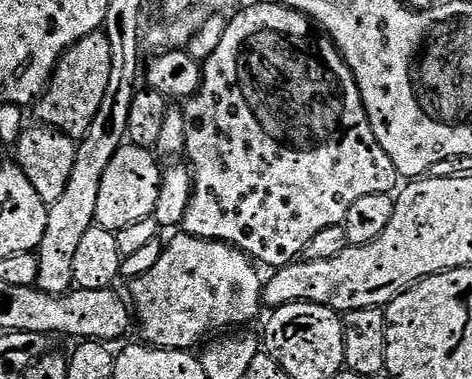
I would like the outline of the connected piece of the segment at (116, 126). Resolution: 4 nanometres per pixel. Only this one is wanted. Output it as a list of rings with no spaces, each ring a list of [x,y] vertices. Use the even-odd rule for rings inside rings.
[[[129,20],[124,30],[124,38],[120,38],[120,47],[112,55],[110,84],[106,88],[102,108],[98,108],[98,116],[94,116],[90,128],[83,138],[79,139],[74,172],[70,172],[70,180],[65,184],[64,189],[55,195],[56,203],[53,201],[48,207],[46,232],[38,247],[41,275],[71,276],[74,272],[74,256],[78,253],[78,244],[82,244],[82,236],[86,236],[86,232],[90,232],[90,228],[96,222],[98,188],[102,188],[102,176],[106,176],[106,168],[110,168],[110,160],[114,160],[114,156],[128,138],[130,110],[134,104],[136,91],[142,82],[140,32],[142,32],[142,22]]]

